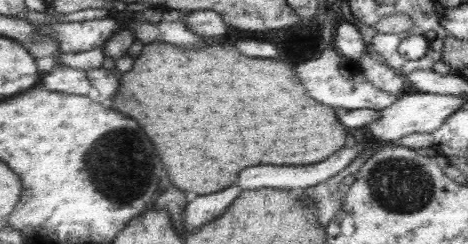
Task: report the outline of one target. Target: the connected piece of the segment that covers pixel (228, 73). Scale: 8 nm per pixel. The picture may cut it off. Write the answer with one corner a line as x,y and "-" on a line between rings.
150,42
144,45
143,52
138,55
139,58
134,60
133,70
125,72
121,78
121,86
117,90
117,94
113,96
113,108
121,110
123,114
133,116
135,120
139,120
139,124
147,126
153,124
153,128
145,128
145,130
153,130
147,132
149,138
155,144
157,154
163,160
163,168
171,178
171,184
185,190
185,192
195,192
195,194
213,194
219,192
231,184
235,184
239,180
239,172
243,168
249,166
261,166
261,164
273,164
273,166
307,166
307,164
315,164
327,160
329,156
333,156
335,152
339,152
341,148
345,147
351,141
351,134
349,129
341,123
340,119
335,116
335,108
325,106
313,98
307,96
299,76
295,74
295,70
281,62
281,60
263,60
263,58
249,58
243,56
235,46
231,46
231,42
225,44
213,44
213,46
199,46
199,48
191,48
191,50
183,50
177,46
171,46
167,42

